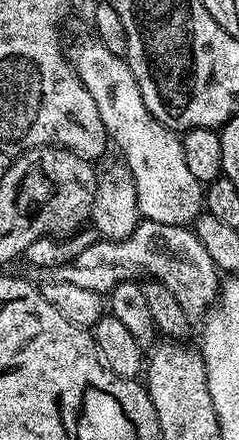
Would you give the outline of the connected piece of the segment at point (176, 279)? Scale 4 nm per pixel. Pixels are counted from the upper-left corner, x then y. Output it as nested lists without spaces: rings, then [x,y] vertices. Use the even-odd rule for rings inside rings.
[[[141,218],[130,237],[115,241],[101,238],[90,245],[90,249],[82,249],[82,253],[78,253],[74,261],[55,267],[50,273],[50,279],[79,285],[82,289],[110,293],[119,283],[139,280],[139,275],[157,279],[162,285],[166,285],[166,289],[170,289],[170,293],[178,297],[182,309],[186,309],[190,317],[203,316],[218,291],[218,270],[195,230],[145,218]]]

